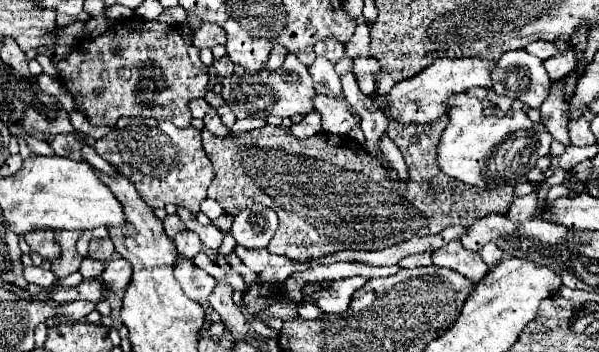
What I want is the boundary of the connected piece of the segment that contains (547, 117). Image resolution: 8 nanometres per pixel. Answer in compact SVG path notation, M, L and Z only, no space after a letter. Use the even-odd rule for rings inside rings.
M565 79L553 81L551 93L549 93L547 101L541 105L539 113L541 113L541 123L553 135L553 139L561 141L565 147L571 145L569 131L567 131L567 123L569 123L567 109L569 109L569 105L565 101Z

